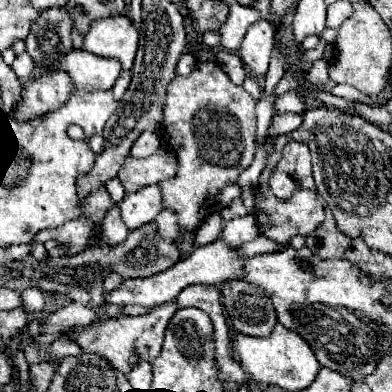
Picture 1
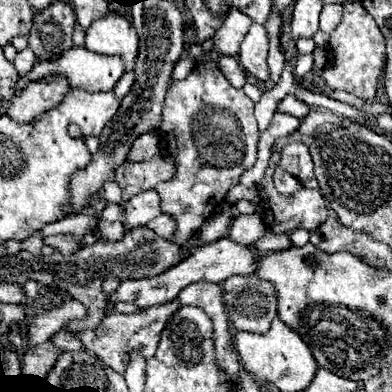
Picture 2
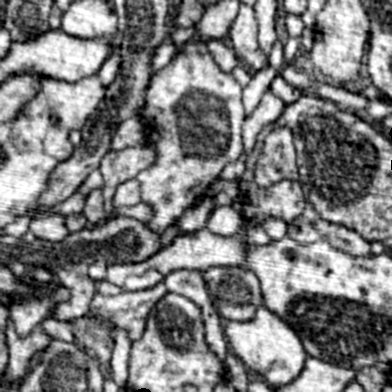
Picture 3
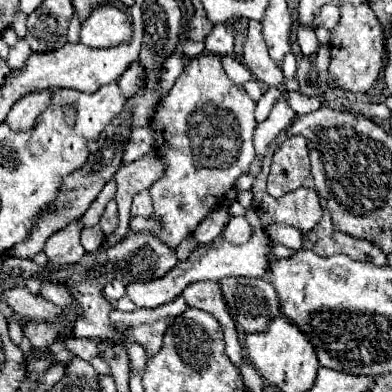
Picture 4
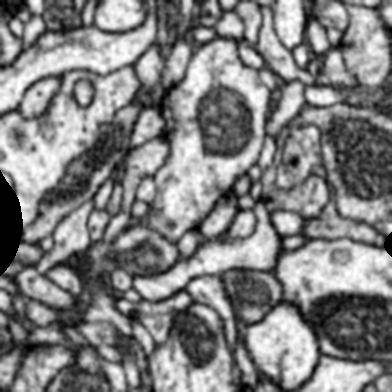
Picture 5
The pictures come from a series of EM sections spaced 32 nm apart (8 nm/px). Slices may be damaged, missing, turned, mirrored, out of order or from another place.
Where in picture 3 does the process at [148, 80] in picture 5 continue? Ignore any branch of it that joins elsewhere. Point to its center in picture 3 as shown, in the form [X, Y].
[107, 73]

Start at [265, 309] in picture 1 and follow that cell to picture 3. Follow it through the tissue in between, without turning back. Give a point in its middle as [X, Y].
[236, 292]

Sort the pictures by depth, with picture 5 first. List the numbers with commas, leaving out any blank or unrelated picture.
5, 4, 3, 2, 1

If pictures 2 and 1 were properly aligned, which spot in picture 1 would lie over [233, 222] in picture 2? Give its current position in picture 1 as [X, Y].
[227, 224]

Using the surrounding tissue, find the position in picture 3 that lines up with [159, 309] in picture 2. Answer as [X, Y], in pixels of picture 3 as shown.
[144, 294]

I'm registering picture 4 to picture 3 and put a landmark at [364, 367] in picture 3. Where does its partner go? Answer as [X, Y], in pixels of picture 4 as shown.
[374, 375]

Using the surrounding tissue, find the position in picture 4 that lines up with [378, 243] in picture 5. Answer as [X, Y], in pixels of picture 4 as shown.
[376, 260]

